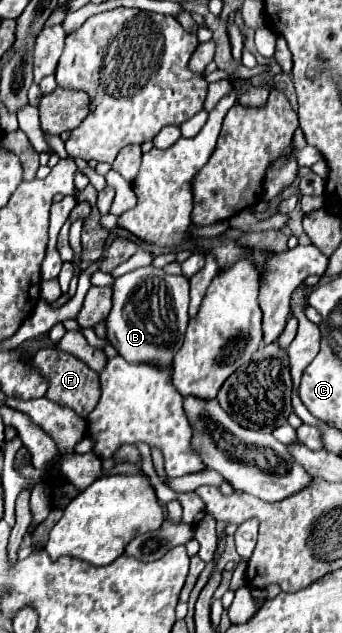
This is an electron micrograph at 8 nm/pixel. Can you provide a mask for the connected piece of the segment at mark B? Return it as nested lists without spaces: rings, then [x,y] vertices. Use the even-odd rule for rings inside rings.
[[[146,266],[146,268],[138,268],[130,274],[116,278],[112,290],[114,290],[112,310],[110,310],[108,318],[104,320],[106,340],[128,362],[154,362],[160,366],[170,364],[182,346],[184,332],[188,326],[188,278],[170,276],[164,270],[158,270],[154,266]]]

